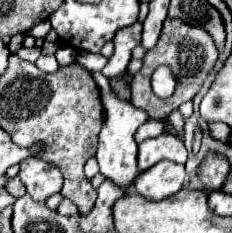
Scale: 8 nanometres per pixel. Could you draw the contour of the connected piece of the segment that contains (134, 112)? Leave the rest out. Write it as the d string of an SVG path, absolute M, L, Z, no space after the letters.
M91 72L91 74L102 91L102 105L104 105L104 127L100 131L98 153L96 153L100 173L108 181L112 181L116 187L128 189L134 185L136 177L140 175L138 165L136 165L136 147L138 145L134 141L134 133L144 121L148 121L148 115L142 109L136 109L130 101L120 101L116 97L116 93L112 91L109 79L104 77L101 72Z

